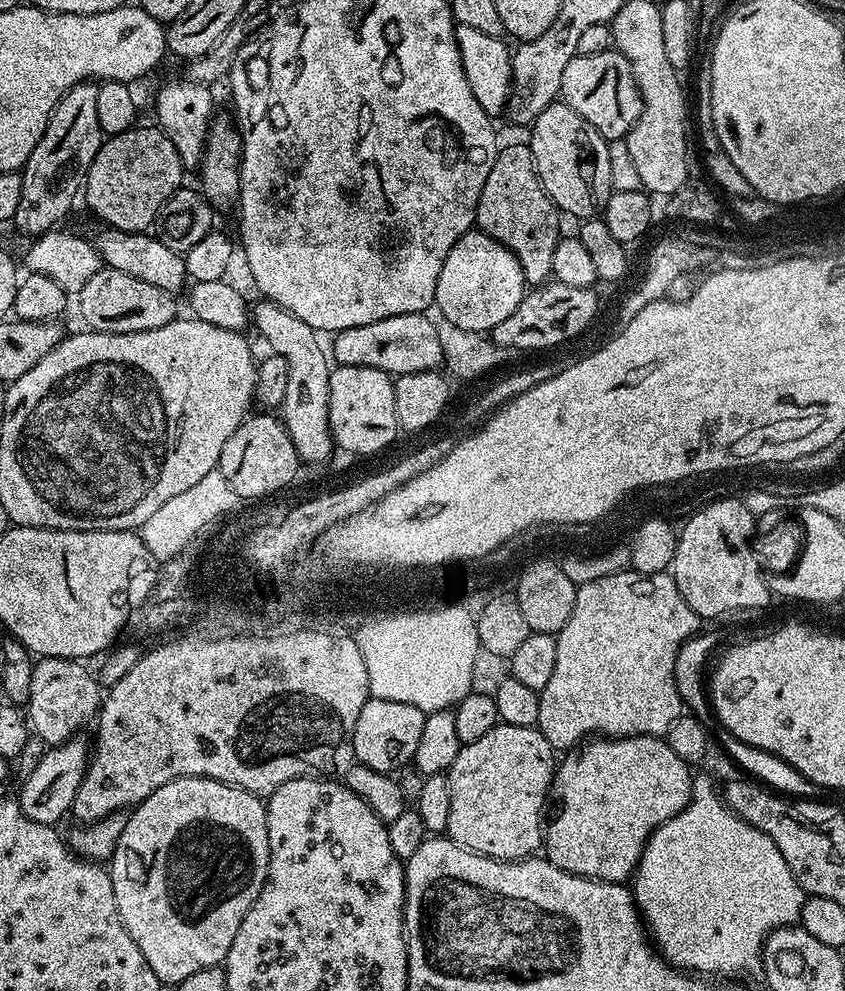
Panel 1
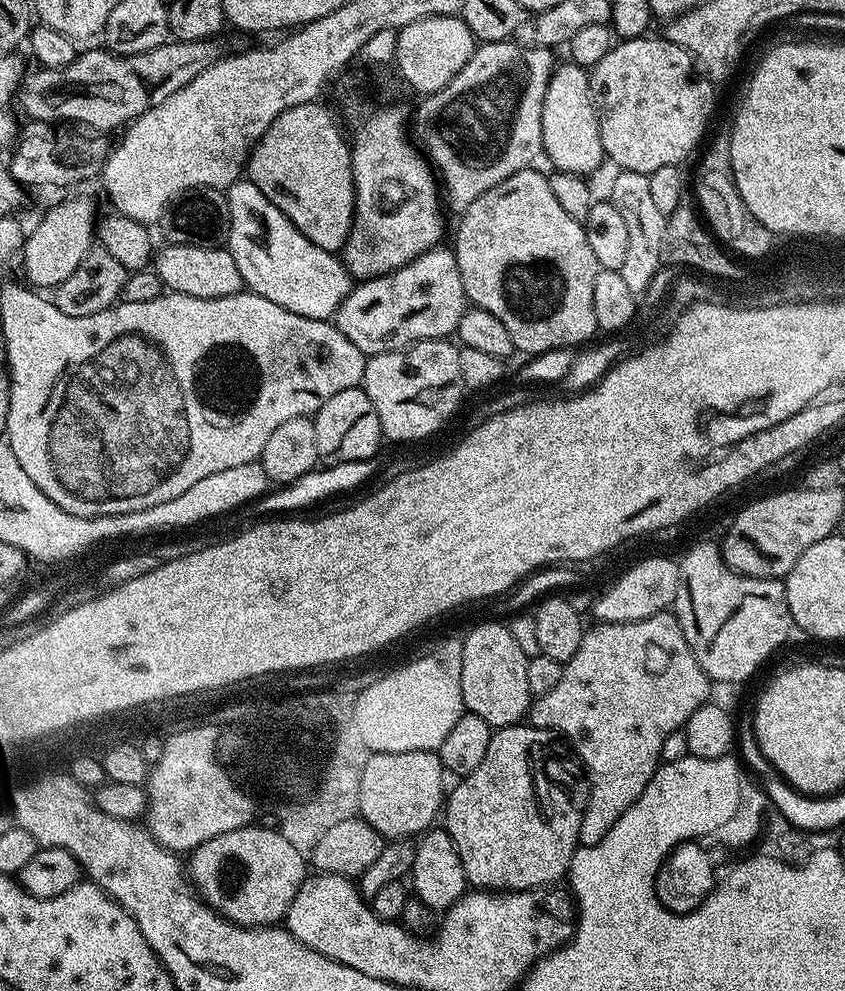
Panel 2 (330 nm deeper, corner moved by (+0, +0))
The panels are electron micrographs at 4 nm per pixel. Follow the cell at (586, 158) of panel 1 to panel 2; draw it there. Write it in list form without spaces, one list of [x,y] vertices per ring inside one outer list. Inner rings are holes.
[[[565,62],[557,63],[552,70],[552,77],[546,86],[546,98],[542,102],[542,152],[552,163],[551,167],[557,172],[569,172],[572,176],[591,177],[591,172],[600,168],[600,163],[605,163],[602,134],[600,133],[600,117],[596,114],[596,104],[592,101],[592,91],[588,81],[589,73],[579,68],[577,64]]]

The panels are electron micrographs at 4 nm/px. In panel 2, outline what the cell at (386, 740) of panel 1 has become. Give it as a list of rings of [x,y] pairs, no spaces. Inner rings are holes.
[[[373,752],[362,773],[359,815],[389,841],[419,837],[437,823],[446,800],[446,773],[436,752]]]

